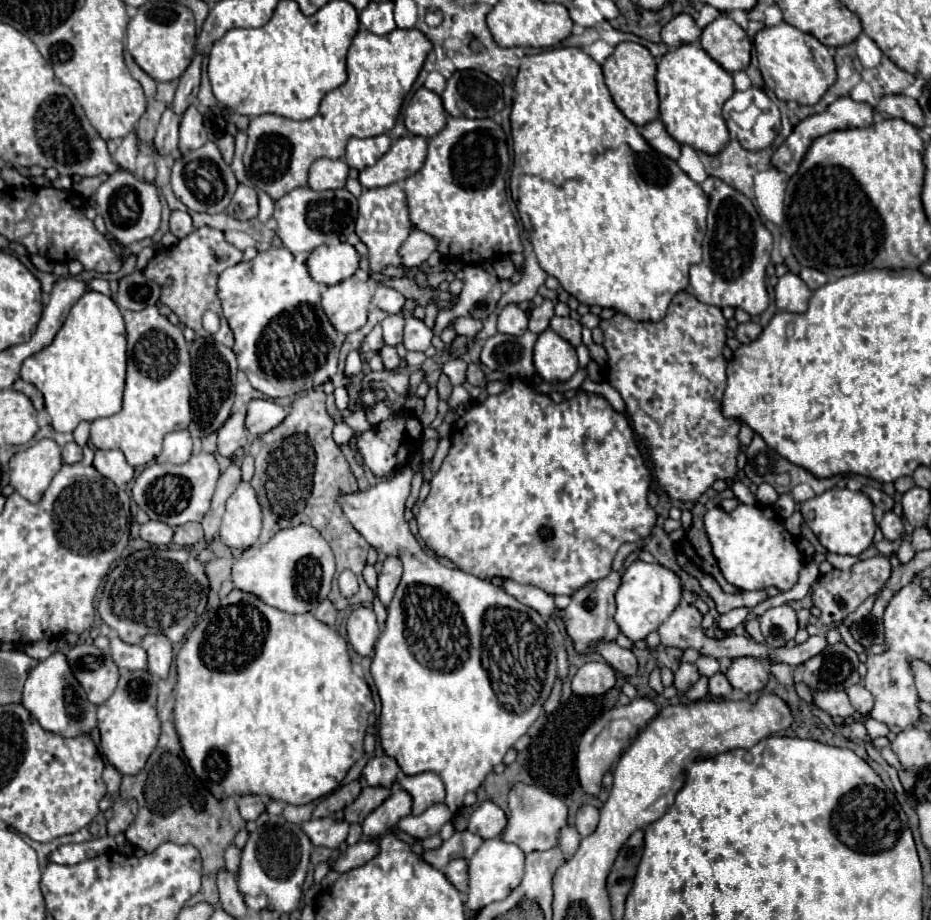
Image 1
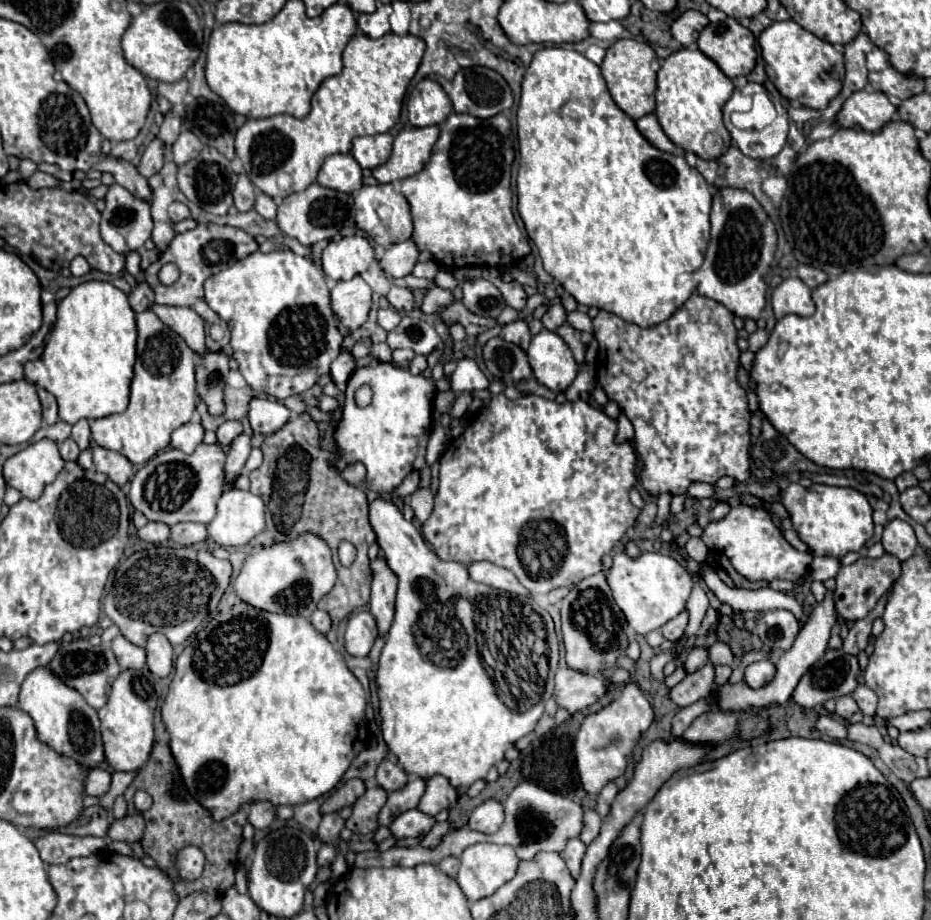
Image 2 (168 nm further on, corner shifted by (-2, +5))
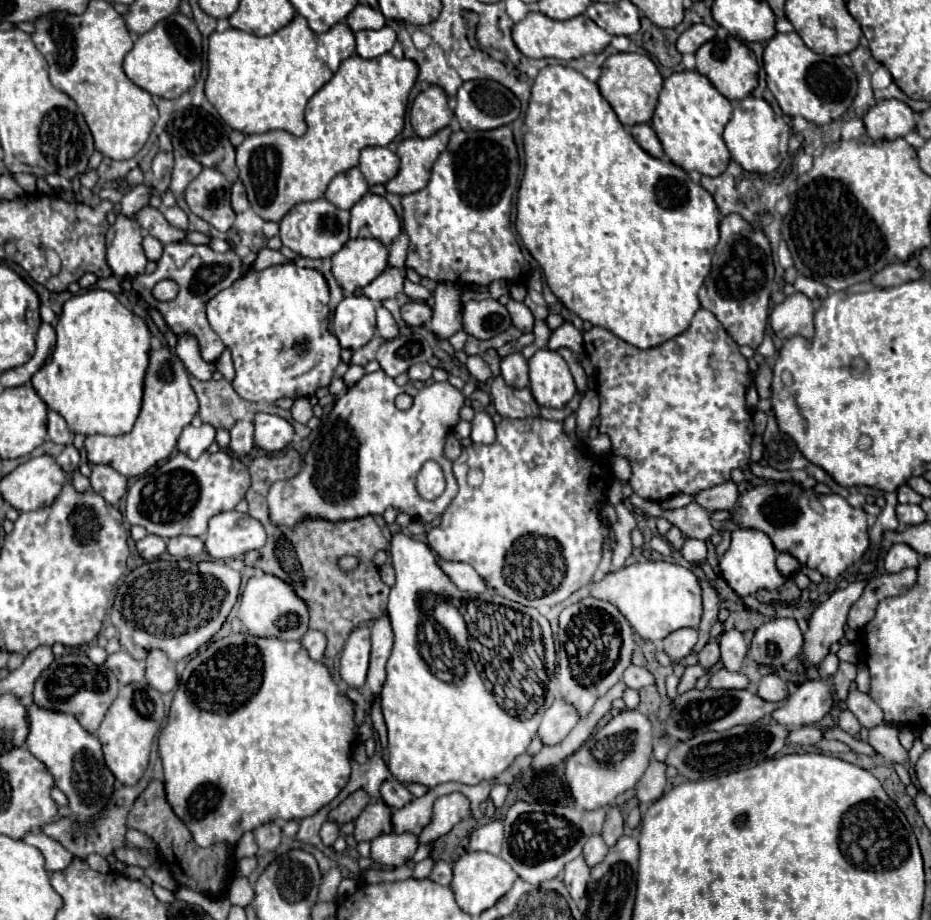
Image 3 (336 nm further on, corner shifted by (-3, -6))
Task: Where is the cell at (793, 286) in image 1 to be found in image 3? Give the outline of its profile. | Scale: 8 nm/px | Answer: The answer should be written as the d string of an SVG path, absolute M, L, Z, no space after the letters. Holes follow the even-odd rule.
M800 292L788 296L784 302L776 304L770 312L770 324L780 340L792 336L804 336L812 340L814 336L814 304Z

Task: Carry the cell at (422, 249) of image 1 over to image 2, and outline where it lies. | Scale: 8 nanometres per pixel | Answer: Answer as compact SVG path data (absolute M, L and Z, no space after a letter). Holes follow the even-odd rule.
M407 239L403 243L391 245L383 253L383 257L379 261L379 267L387 277L405 277L413 271L415 263L417 263L417 257L419 257L419 249L417 249L415 241Z

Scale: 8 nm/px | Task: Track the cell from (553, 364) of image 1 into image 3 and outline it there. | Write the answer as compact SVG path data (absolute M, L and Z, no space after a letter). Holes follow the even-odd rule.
M538 350L530 358L530 392L544 408L564 408L576 394L568 364L558 352Z

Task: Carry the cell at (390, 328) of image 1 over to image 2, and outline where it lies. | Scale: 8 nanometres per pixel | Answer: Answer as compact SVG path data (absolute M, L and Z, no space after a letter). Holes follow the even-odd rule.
M389 307L389 309L379 309L377 323L379 323L385 331L395 329L395 325L399 325L399 321L401 321L401 313L395 311L393 307Z

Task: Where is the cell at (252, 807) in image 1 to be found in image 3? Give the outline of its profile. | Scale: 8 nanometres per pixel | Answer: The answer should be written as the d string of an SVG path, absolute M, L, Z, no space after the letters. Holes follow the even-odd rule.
M268 822L254 830L254 840L256 840L260 852L276 850L280 846L280 838L282 838L282 830L276 822Z

